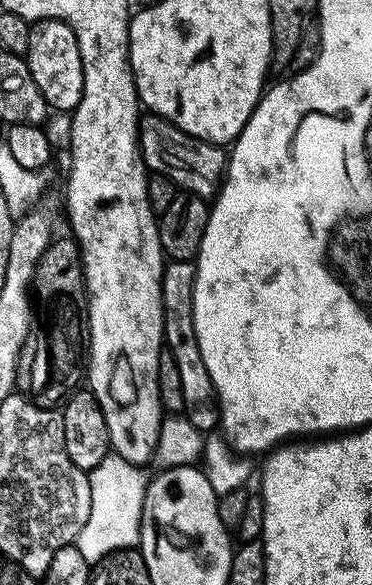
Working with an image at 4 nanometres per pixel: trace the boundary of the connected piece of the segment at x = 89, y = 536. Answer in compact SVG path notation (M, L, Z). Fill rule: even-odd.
M104 459L96 469L89 471L90 491L92 492L92 508L88 516L88 524L80 528L76 545L80 556L91 564L97 564L107 558L114 550L129 550L139 545L142 536L142 506L132 496L118 498L118 486L122 474L128 472L128 460Z

